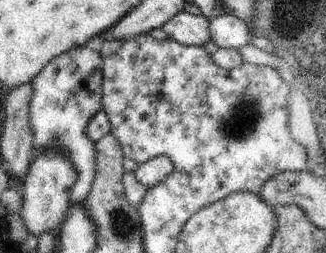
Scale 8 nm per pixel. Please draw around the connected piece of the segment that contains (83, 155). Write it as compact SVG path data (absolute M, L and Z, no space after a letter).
M82 45L54 57L33 78L33 97L29 108L29 117L34 131L33 147L37 153L40 149L58 145L75 164L78 171L76 184L70 192L68 206L83 204L91 192L95 177L95 148L86 138L89 118L103 106L103 60L102 55L94 49Z

